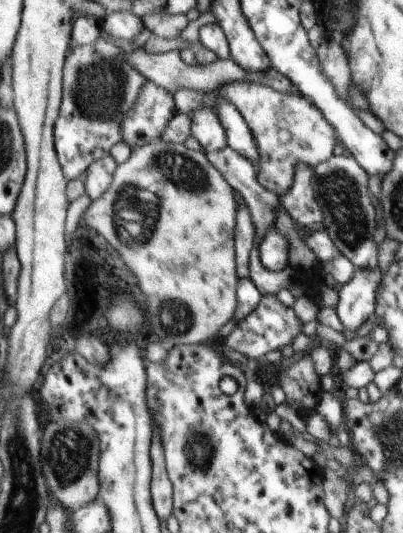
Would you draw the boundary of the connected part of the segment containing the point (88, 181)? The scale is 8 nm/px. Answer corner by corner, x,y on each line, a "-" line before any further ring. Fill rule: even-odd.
107,155
89,167
84,175
87,194
94,200
100,199
113,185
115,171
119,163
114,156

